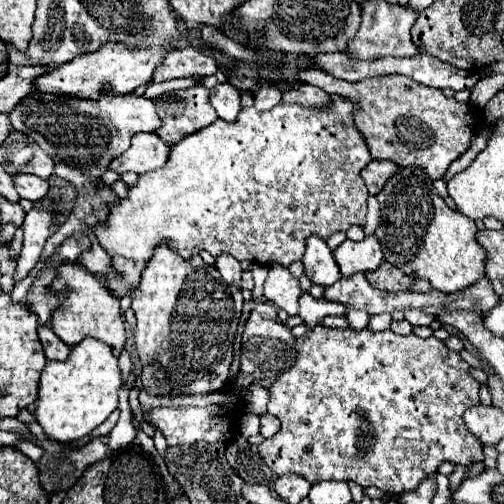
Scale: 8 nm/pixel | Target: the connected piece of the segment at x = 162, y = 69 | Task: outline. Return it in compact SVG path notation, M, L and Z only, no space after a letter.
M186 47L182 51L172 51L162 59L162 65L156 67L154 83L164 83L178 77L206 77L218 71L218 65L212 57L202 55L200 51Z

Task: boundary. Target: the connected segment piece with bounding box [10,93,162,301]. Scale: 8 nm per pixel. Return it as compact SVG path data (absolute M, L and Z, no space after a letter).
M136 93L102 95L98 101L74 99L74 97L54 97L46 101L46 97L26 97L10 113L10 121L16 131L28 133L54 159L56 175L70 181L78 191L78 199L74 203L72 215L46 241L44 257L40 259L40 265L36 265L36 269L24 281L20 281L20 285L16 285L10 293L12 301L24 301L32 281L38 277L40 269L44 267L44 259L48 257L48 253L52 253L52 249L56 249L56 245L64 241L66 235L72 235L76 231L84 231L88 233L88 237L92 237L94 225L106 219L106 213L108 213L106 203L116 201L116 195L110 189L98 191L96 181L108 169L108 163L128 149L134 133L142 133L142 131L154 133L156 129L162 127L162 121L156 113L154 103Z

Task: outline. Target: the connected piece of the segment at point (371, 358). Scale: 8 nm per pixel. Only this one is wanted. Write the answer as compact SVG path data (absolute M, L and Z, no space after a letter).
M318 325L316 329L308 331L304 337L296 339L296 361L294 361L294 365L290 365L284 373L280 373L276 377L276 381L268 387L268 393L270 393L268 413L272 413L280 419L282 429L274 437L260 443L258 453L260 453L262 461L272 469L272 473L278 475L278 477L296 473L296 475L304 477L310 485L314 485L318 481L354 481L360 487L372 485L372 487L378 487L380 491L384 491L384 493L400 495L404 491L416 489L422 479L436 475L440 463L444 463L444 461L468 467L468 465L484 459L480 441L476 441L476 437L472 437L468 433L468 429L462 421L464 411L470 409L472 405L478 405L478 389L480 389L478 383L470 375L470 365L460 357L460 353L450 351L436 337L420 339L416 335L396 335L390 329L386 329L382 333L372 333L368 329L356 333L356 331L350 331L350 329L340 331L340 329L326 329L326 327Z

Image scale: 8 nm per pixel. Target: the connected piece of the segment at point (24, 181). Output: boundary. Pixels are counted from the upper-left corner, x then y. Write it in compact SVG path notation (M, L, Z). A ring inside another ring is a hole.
M16 175L14 177L14 187L20 193L22 199L28 201L40 201L48 195L48 181L40 179L36 175Z

